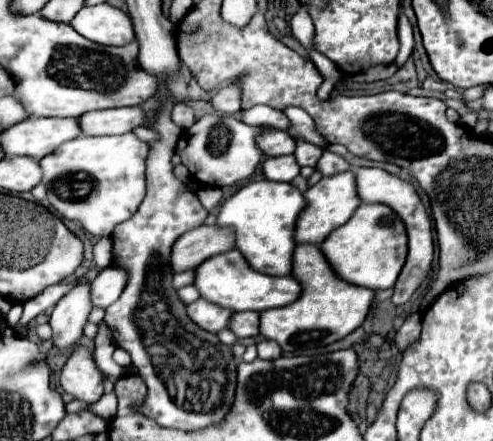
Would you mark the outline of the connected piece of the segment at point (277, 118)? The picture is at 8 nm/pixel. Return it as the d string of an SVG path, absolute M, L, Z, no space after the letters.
M250 107L250 109L242 109L242 121L246 125L270 125L276 129L284 129L290 125L288 117L284 113L276 113L276 109L272 107Z

